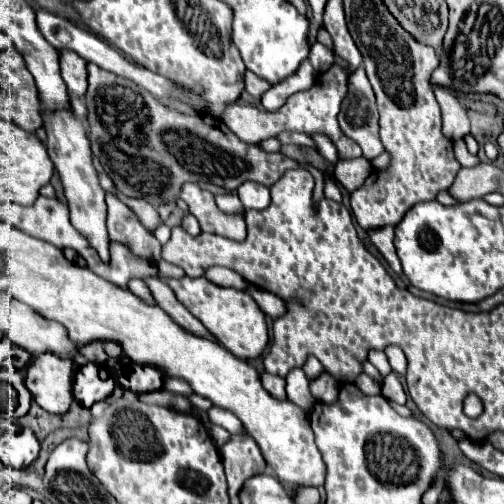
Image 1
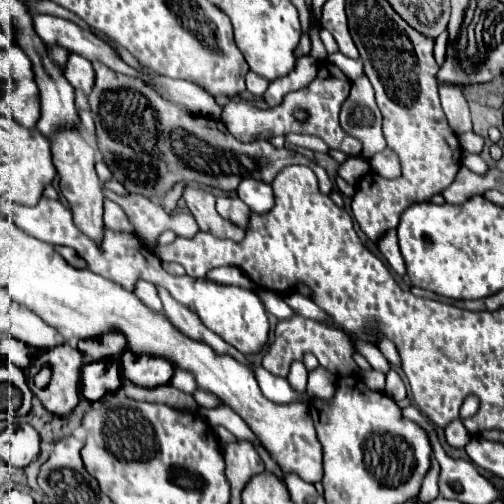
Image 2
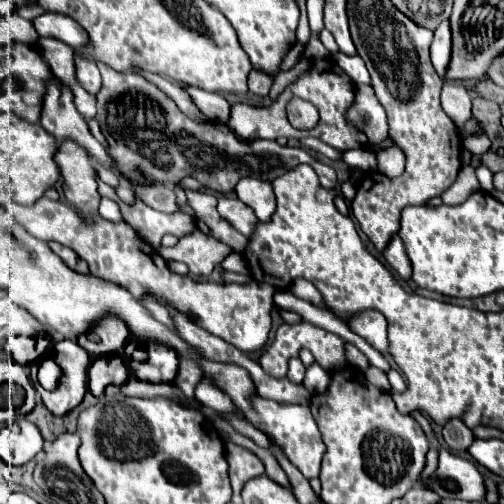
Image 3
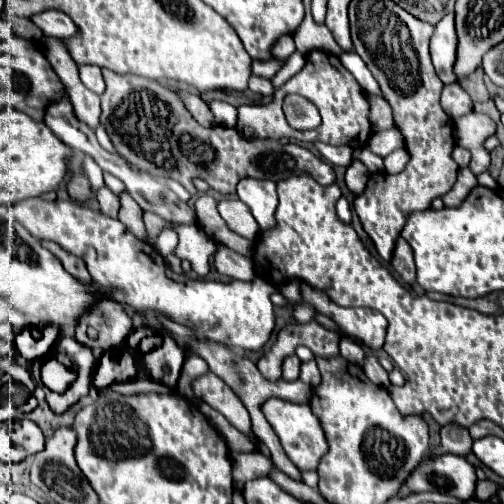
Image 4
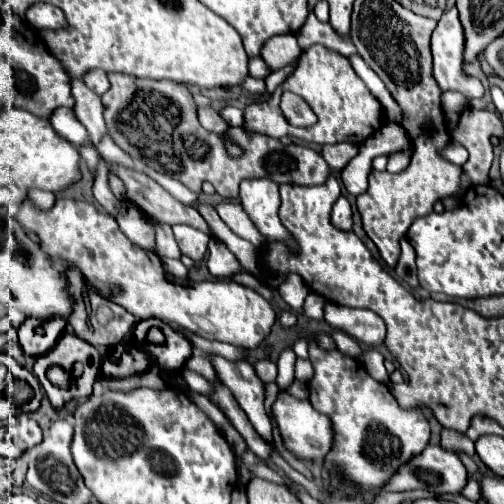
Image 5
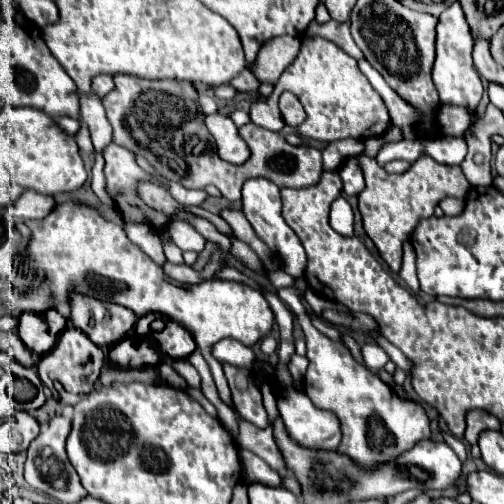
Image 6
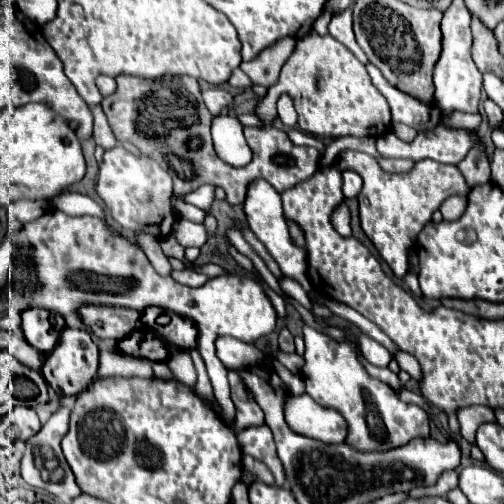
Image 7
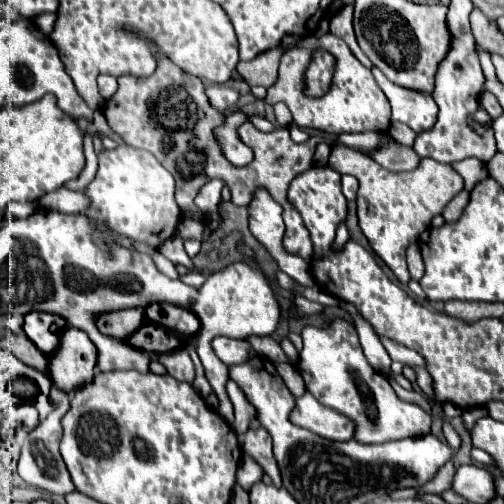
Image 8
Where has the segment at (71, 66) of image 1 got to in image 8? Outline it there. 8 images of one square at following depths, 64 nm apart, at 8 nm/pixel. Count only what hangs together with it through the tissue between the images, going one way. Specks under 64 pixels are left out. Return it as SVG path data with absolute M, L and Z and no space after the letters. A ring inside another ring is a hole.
M98 76L98 88L100 88L100 94L108 100L118 88L116 78L114 76Z

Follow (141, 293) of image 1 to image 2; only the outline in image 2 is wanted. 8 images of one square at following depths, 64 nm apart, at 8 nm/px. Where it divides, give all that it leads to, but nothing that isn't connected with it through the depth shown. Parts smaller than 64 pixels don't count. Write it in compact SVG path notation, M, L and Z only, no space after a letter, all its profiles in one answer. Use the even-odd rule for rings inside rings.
M140 281L134 288L134 294L152 310L162 310L162 304L160 304L160 298L158 298L157 290L153 291L153 285L151 287L148 283Z

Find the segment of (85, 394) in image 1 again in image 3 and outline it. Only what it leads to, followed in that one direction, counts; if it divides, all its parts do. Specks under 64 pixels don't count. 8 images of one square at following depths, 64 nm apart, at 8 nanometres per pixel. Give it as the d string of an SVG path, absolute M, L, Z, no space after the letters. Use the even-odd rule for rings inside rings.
M112 354L112 356L102 356L96 358L88 370L88 390L92 396L100 396L104 394L106 386L114 384L114 386L122 386L128 380L128 368L124 368L124 358L120 354Z

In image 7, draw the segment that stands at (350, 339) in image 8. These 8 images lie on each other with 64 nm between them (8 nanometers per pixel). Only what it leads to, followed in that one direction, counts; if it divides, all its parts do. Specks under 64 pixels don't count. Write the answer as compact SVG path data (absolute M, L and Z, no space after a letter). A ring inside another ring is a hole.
M304 326L304 368L302 378L306 382L306 394L320 406L334 408L348 422L346 444L358 452L392 450L408 444L418 437L430 436L430 418L420 406L406 404L398 394L384 382L368 376L356 358L354 344L340 344L324 332Z

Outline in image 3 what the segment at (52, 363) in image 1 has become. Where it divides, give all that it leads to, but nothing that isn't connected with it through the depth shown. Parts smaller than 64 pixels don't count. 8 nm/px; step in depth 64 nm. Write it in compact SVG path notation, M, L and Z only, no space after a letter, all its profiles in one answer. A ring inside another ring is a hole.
M62 340L52 348L52 358L62 370L62 378L54 390L38 388L44 406L54 416L64 416L72 408L76 408L86 394L86 372L90 364L88 352L80 348L76 342Z

